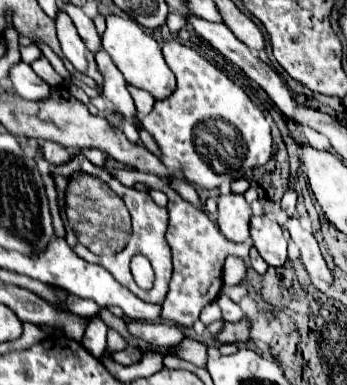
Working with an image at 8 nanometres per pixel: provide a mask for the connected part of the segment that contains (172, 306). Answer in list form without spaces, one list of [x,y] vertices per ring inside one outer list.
[[[110,170],[110,174],[116,176],[126,186],[134,186],[136,182],[142,182],[150,189],[162,190],[168,196],[170,224],[168,224],[166,240],[168,240],[168,244],[172,248],[172,256],[174,256],[174,274],[170,280],[168,296],[162,302],[162,318],[170,320],[174,324],[180,324],[180,326],[192,326],[198,320],[200,310],[206,304],[214,302],[220,294],[224,258],[230,254],[248,258],[250,244],[246,244],[246,242],[234,244],[234,242],[226,240],[226,236],[214,226],[214,222],[204,212],[200,212],[198,208],[194,208],[192,204],[182,200],[182,196],[174,188],[156,175],[138,172],[138,170]]]

